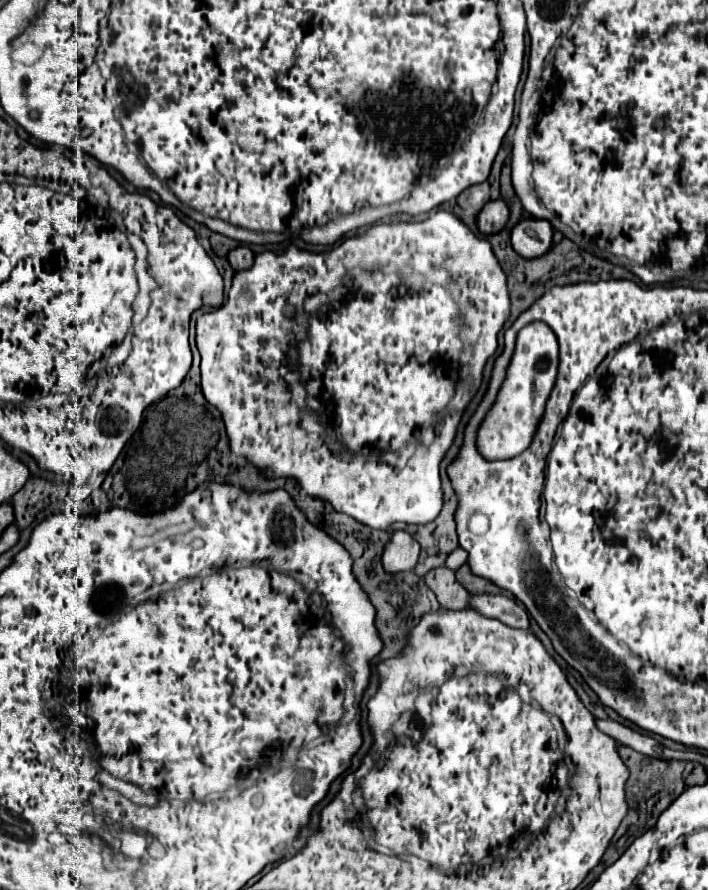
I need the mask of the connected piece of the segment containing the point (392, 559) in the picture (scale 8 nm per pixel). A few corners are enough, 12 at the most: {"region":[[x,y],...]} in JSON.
{"region":[[394,531],[382,553],[388,573],[414,569],[420,545]]}

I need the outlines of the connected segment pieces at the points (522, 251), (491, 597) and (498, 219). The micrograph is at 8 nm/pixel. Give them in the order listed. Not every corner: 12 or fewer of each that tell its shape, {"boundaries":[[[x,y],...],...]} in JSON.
{"boundaries":[[[520,219],[510,233],[522,257],[540,257],[552,245],[552,225]],[[500,593],[472,595],[470,609],[526,629],[528,613]],[[502,199],[488,201],[476,215],[478,231],[498,233],[508,221]]]}

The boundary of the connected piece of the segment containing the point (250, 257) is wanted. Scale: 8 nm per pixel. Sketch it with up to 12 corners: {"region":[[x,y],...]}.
{"region":[[236,247],[228,253],[234,271],[252,267],[254,253],[248,247]]}

